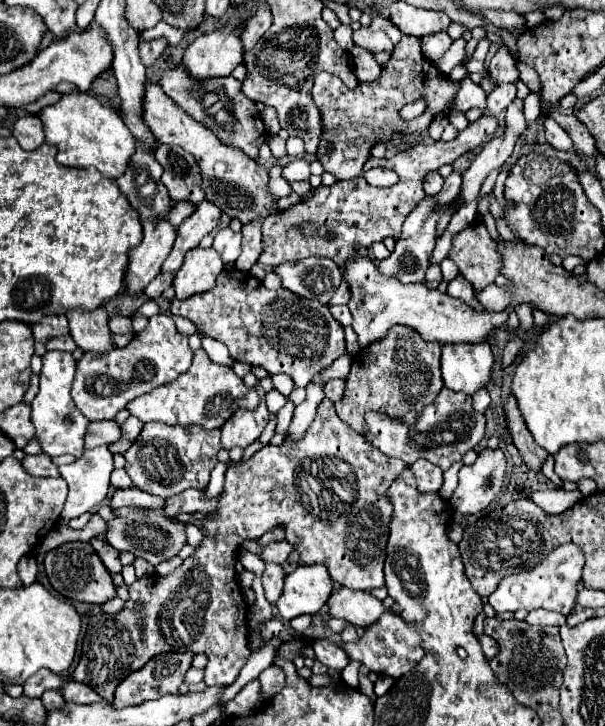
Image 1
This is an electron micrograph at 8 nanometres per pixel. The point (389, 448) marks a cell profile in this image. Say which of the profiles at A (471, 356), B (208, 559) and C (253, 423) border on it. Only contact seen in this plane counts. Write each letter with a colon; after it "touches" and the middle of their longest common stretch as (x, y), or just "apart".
A: touches (458, 391)
B: touches (383, 452)
C: apart

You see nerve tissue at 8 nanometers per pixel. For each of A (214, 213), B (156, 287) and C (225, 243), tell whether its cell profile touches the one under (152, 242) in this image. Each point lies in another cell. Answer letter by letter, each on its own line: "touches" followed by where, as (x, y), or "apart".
A: touches (169, 251)
B: touches (151, 280)
C: apart

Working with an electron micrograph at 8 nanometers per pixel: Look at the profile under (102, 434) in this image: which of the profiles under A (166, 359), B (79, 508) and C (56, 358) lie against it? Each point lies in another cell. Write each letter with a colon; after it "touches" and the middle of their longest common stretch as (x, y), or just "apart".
A: touches (103, 420)
B: touches (97, 446)
C: touches (86, 435)

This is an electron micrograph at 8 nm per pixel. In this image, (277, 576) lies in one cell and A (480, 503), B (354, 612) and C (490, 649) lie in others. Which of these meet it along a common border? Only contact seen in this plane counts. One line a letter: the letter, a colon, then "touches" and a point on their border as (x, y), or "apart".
A: apart
B: apart
C: apart

